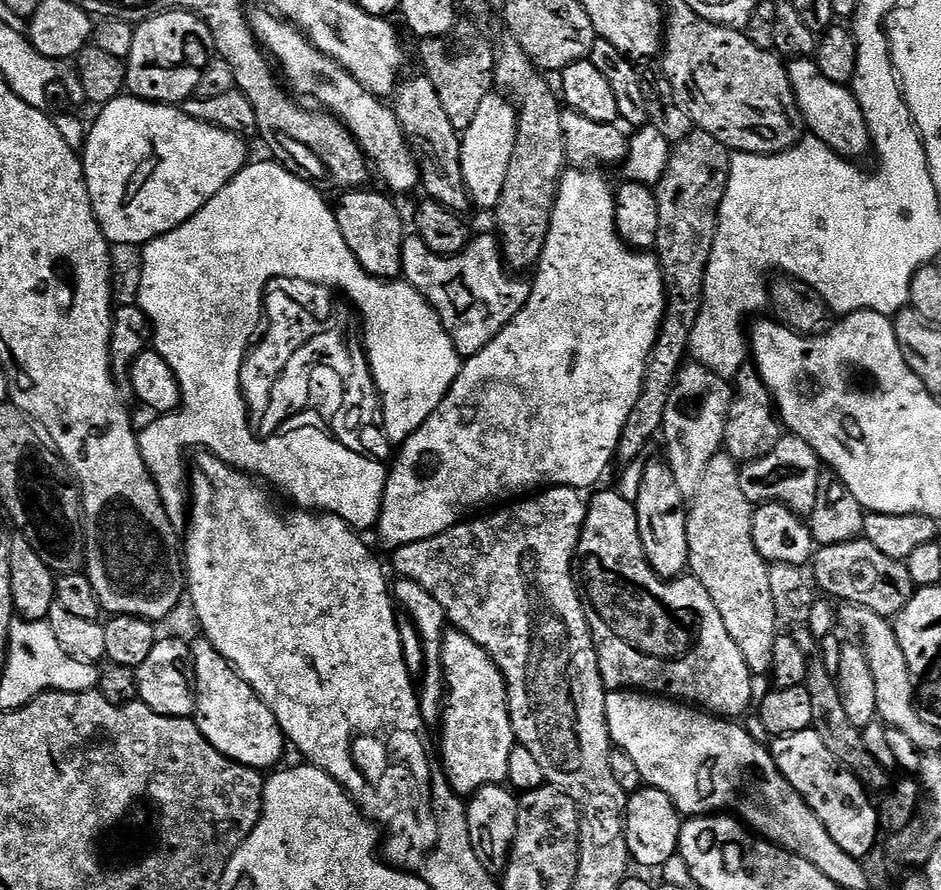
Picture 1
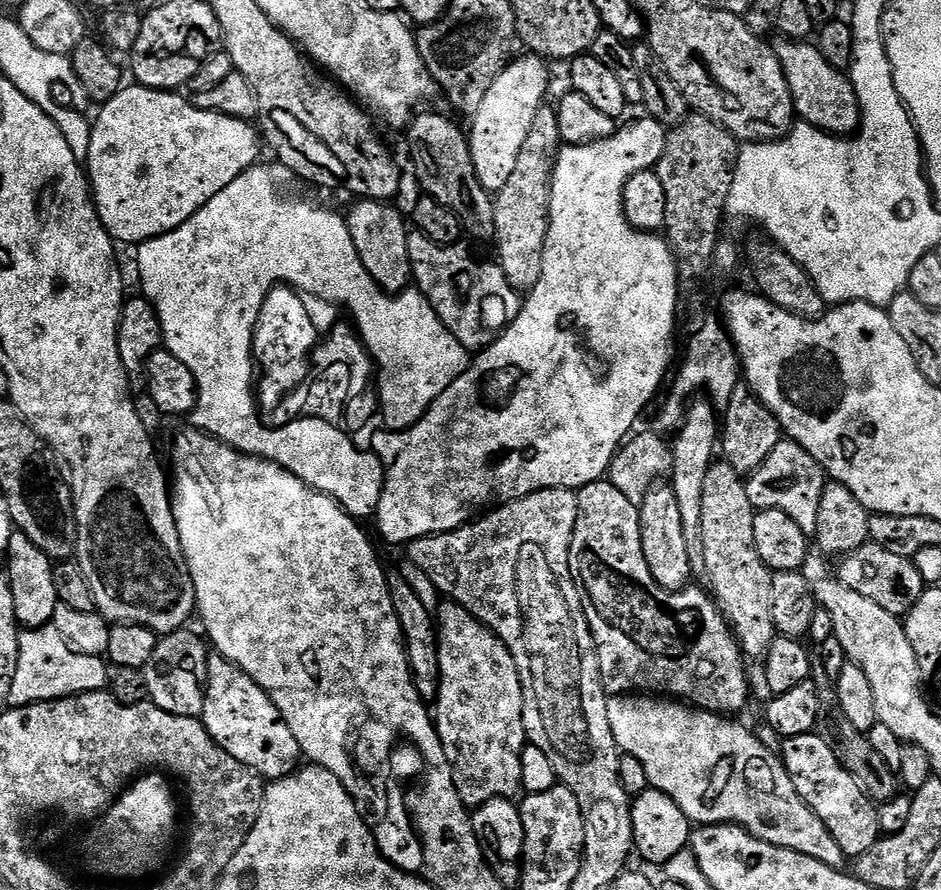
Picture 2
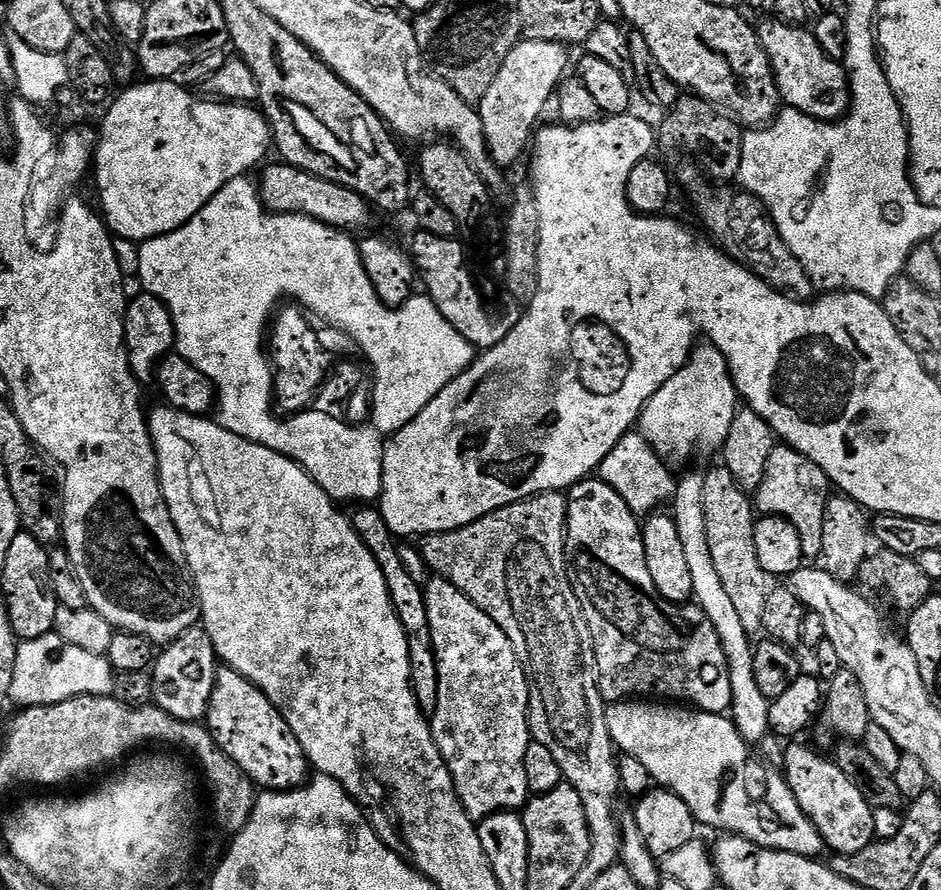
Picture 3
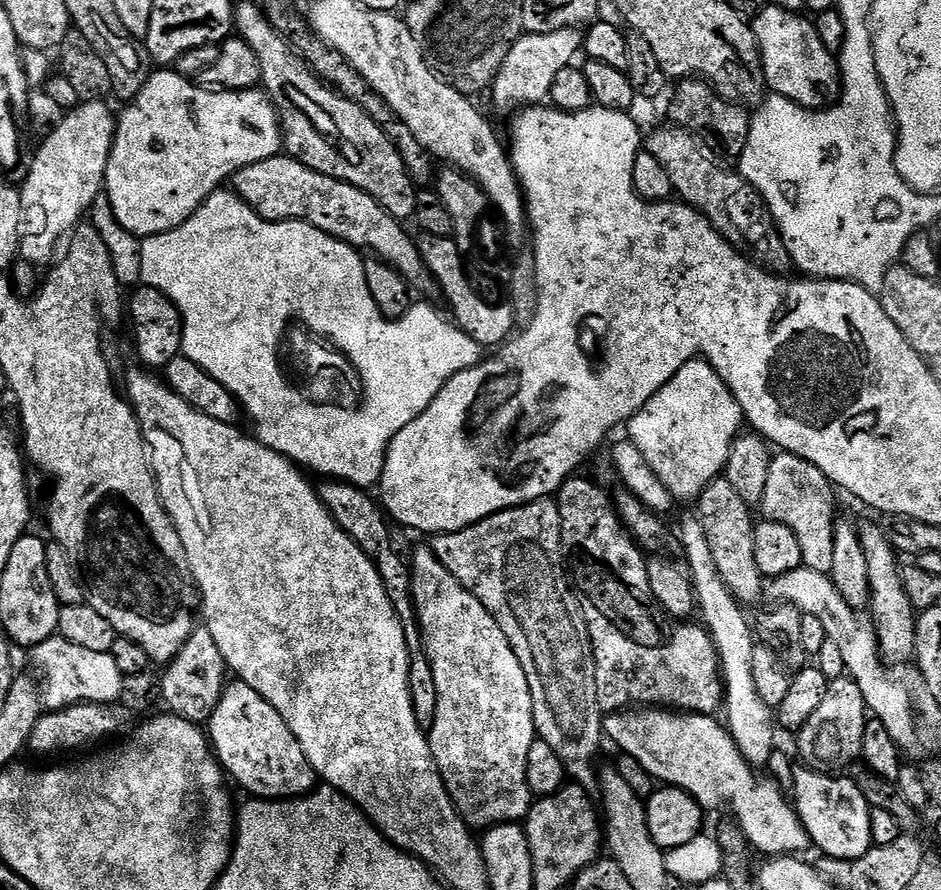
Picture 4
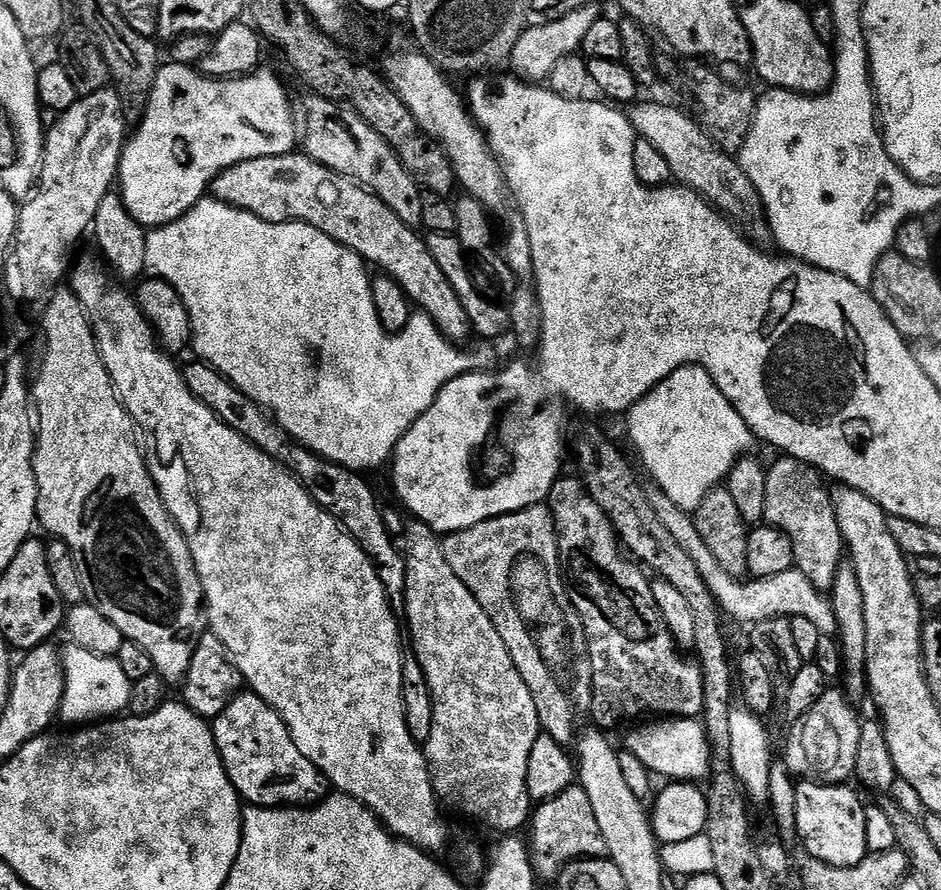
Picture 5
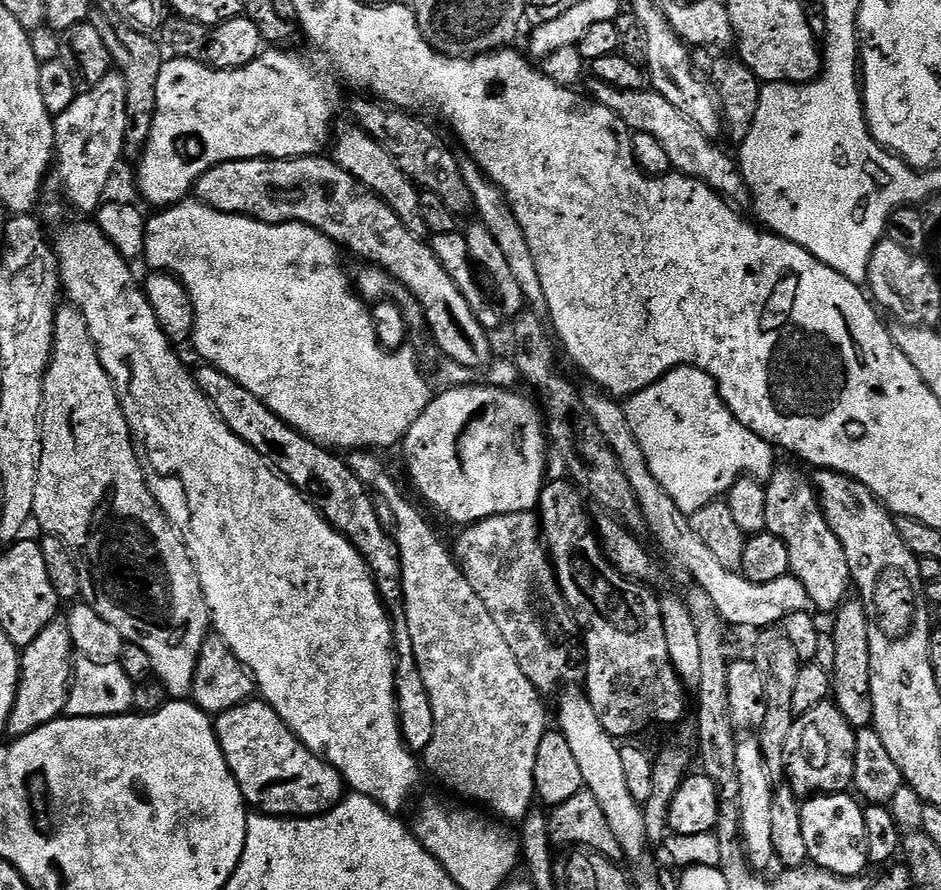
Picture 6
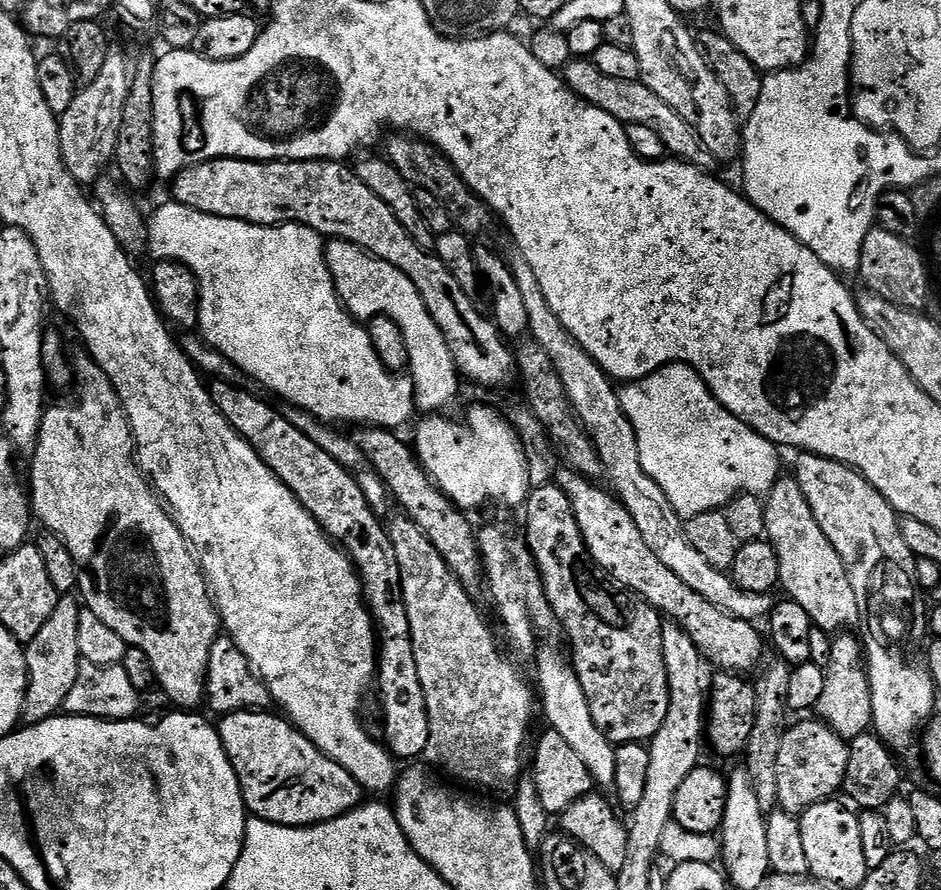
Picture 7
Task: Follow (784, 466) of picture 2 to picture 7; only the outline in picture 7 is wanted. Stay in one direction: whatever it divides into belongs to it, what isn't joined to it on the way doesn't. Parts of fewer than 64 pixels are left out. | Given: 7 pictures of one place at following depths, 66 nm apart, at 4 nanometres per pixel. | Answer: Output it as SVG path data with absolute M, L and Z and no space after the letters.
M781 475L776 485L768 492L764 509L764 535L778 554L779 587L784 588L783 595L802 606L802 610L810 614L813 625L825 634L856 630L856 627L862 624L860 599L850 582L850 574L842 558L838 558L838 550L834 550L834 546L830 546L830 538L822 534L822 526L818 526L814 510L810 510L810 502L806 502L806 494L802 494L795 475Z

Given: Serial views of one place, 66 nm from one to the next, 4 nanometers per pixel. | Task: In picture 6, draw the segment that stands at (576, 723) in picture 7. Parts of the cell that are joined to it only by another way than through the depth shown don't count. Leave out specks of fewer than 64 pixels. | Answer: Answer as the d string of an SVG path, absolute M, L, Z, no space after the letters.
M568 690L560 700L560 709L554 716L560 719L558 730L570 742L570 751L582 770L584 787L594 798L598 798L598 806L602 806L602 814L608 823L611 839L624 851L628 860L640 860L646 849L646 824L643 807L634 802L630 790L626 790L626 773L622 767L621 745L598 722L598 714L594 714L594 706L587 695L580 690Z

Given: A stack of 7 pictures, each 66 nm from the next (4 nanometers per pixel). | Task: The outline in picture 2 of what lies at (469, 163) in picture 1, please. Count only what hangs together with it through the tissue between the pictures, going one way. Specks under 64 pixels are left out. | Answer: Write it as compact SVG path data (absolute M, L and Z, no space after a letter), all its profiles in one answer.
M535 54L523 55L520 57L517 55L507 68L501 70L498 78L494 78L494 86L490 86L486 98L482 98L482 106L478 106L476 113L470 117L472 132L470 128L467 133L470 154L474 158L474 170L478 174L478 182L482 182L482 186L489 194L500 192L502 186L506 186L506 181L510 179L514 165L518 162L518 153L522 150L522 145L526 143L526 138L530 134L530 126L534 126L536 112L546 104L544 95L548 92L547 66L549 67L549 65Z

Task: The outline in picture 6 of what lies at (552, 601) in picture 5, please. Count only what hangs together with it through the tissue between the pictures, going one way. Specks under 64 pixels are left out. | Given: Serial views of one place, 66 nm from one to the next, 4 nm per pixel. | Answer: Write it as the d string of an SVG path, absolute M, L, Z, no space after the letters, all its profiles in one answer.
M531 511L491 516L485 520L479 520L476 524L467 525L461 532L464 533L460 536L460 552L458 551L460 569L464 571L466 582L470 582L470 586L474 586L474 594L478 594L478 598L482 598L482 606L486 606L490 618L494 618L498 630L502 630L502 638L506 638L506 646L510 646L514 658L518 658L518 666L522 670L522 674L526 674L526 678L530 678L532 685L541 694L549 694L548 692L554 691L559 684L568 684L564 686L579 685L583 681L586 671L585 665L582 663L582 633L576 626L576 619L573 618L567 602L564 601L564 595L560 593L560 587L556 581L556 571L552 569L552 557L548 555L548 549L542 535L539 515L535 511Z

